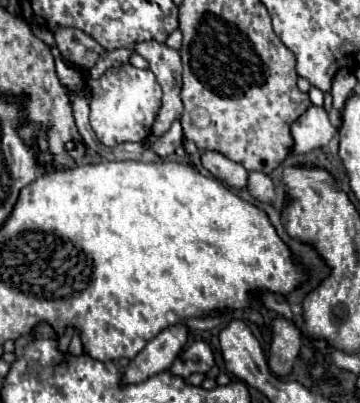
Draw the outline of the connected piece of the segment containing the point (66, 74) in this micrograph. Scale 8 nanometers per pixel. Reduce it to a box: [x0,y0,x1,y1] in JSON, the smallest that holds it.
[50,48,82,91]

